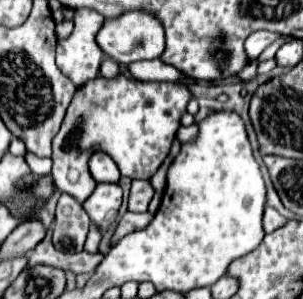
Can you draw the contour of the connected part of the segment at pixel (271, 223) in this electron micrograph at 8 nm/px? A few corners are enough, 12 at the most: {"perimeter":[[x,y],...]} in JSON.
{"perimeter":[[265,205],[263,229],[275,231],[285,217],[279,215],[271,205]]}

